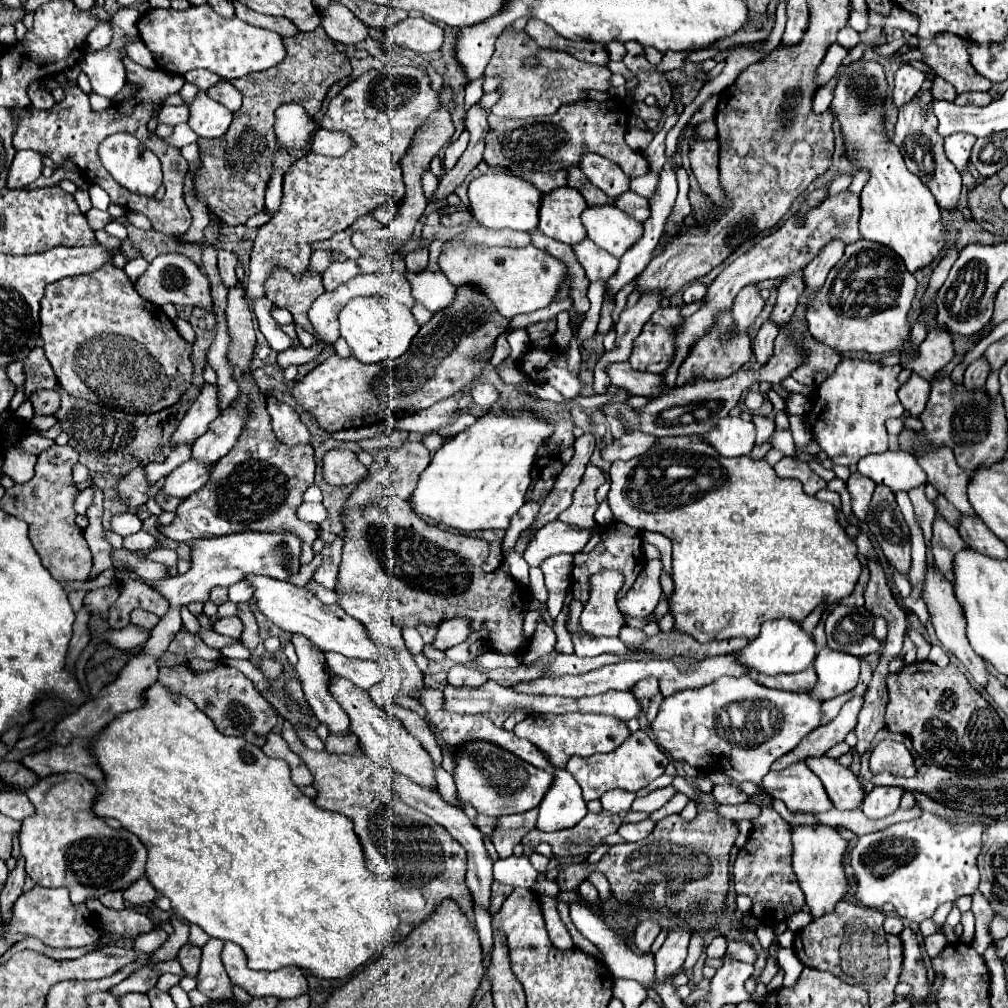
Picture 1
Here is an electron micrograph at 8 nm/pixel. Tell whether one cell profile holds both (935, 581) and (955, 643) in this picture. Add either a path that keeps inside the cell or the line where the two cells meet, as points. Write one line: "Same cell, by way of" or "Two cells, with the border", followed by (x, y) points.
Same cell, by way of (945, 612)

